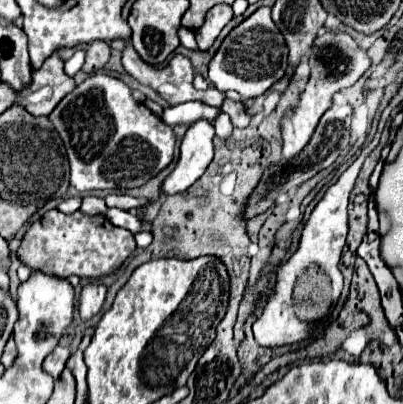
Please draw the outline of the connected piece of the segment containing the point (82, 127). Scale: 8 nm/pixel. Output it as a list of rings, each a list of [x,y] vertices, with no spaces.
[[[104,72],[90,74],[74,92],[60,100],[48,118],[66,146],[70,184],[78,192],[112,190],[116,180],[120,180],[120,188],[138,188],[166,168],[174,156],[172,128],[136,102],[122,80]]]

